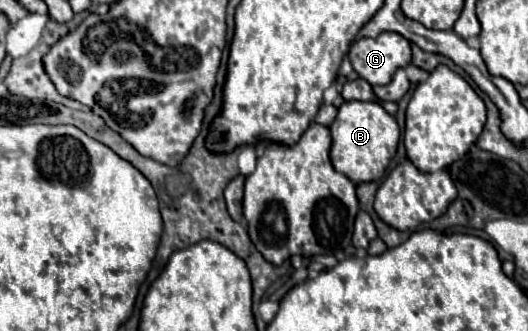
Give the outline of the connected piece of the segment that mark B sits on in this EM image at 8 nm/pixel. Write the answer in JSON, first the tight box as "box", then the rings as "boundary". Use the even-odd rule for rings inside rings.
{"box":[330,100,400,184],"boundary":[[[350,100],[338,108],[338,116],[330,126],[332,132],[332,150],[330,158],[338,172],[348,176],[354,184],[380,180],[390,164],[390,158],[396,154],[400,128],[378,102],[358,102]]]}

